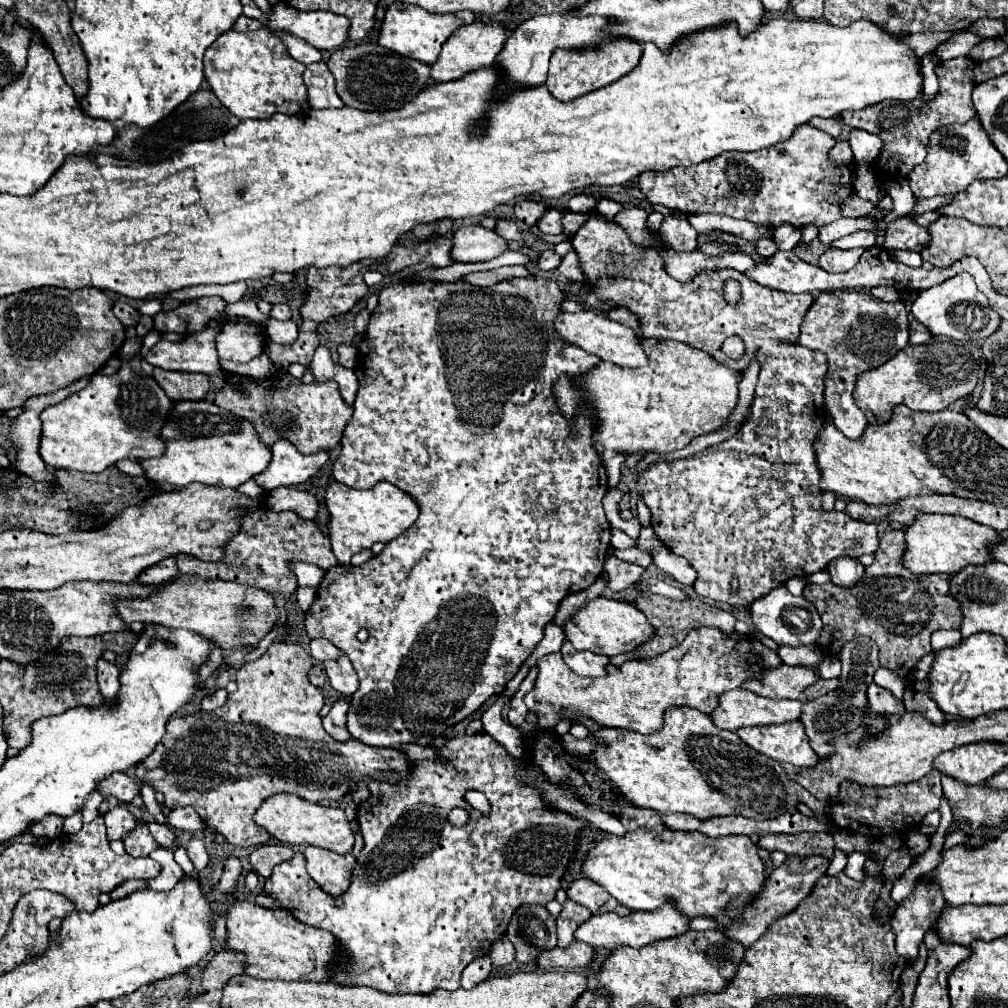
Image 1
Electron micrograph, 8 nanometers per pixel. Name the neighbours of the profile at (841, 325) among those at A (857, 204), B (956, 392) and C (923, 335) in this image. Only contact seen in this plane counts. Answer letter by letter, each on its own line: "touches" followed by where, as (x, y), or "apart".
A: apart
B: touches (863, 373)
C: touches (909, 332)

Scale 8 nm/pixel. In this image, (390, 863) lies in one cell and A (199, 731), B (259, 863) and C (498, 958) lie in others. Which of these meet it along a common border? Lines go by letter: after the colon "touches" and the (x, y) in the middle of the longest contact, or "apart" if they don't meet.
A: touches (406, 771)
B: touches (280, 863)
C: touches (494, 943)

